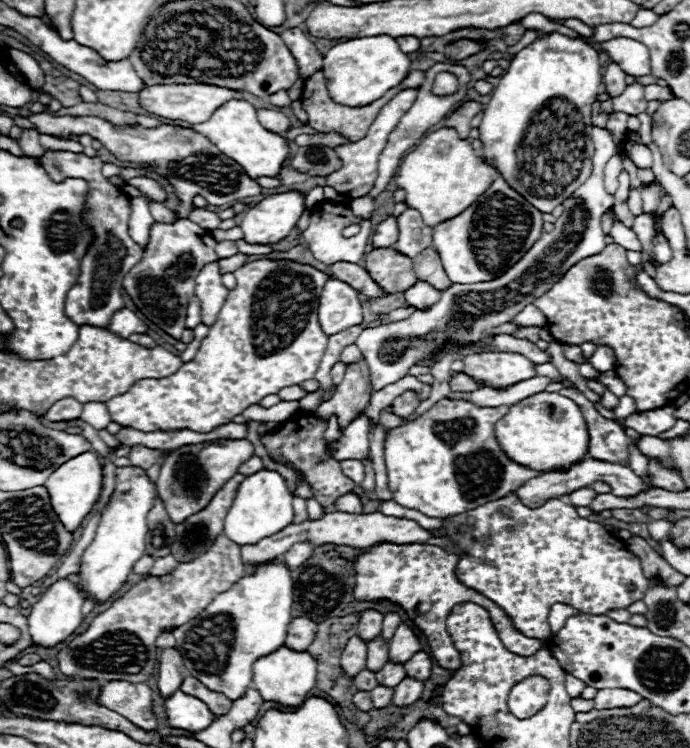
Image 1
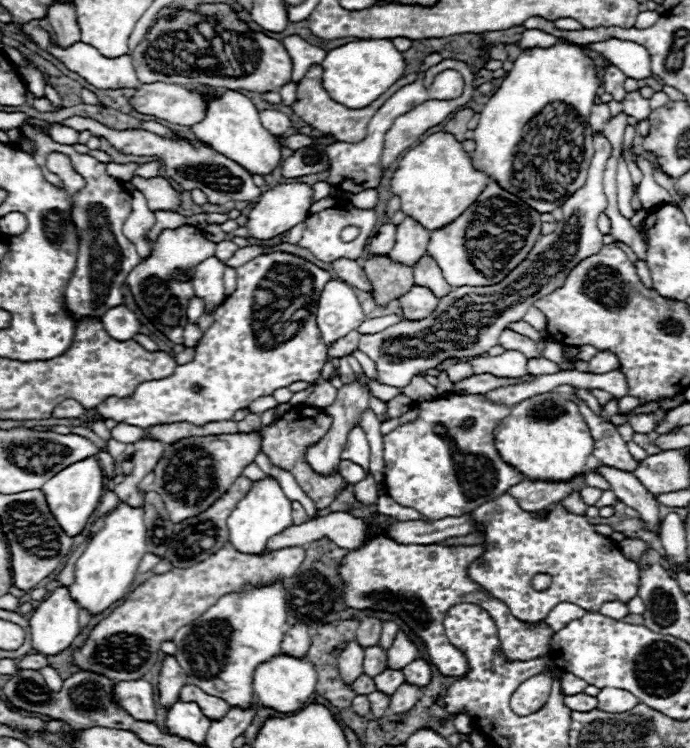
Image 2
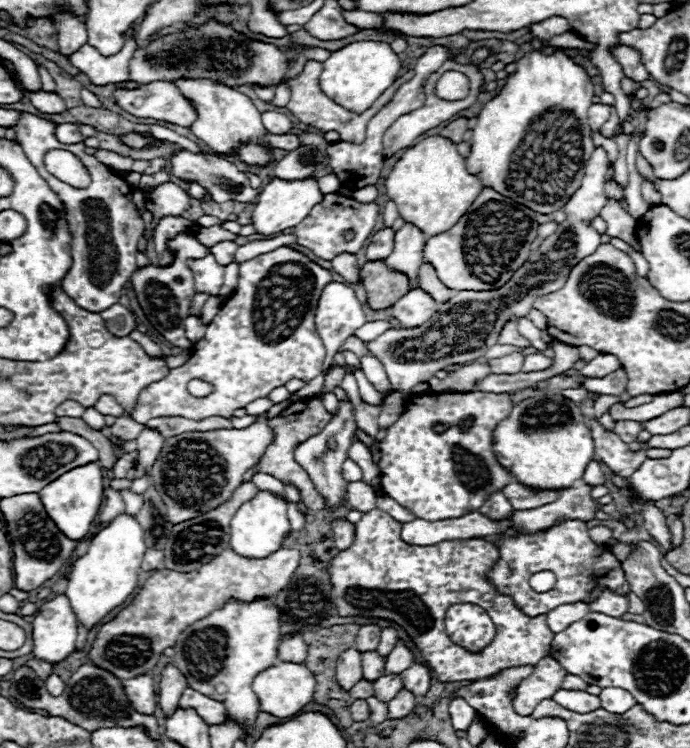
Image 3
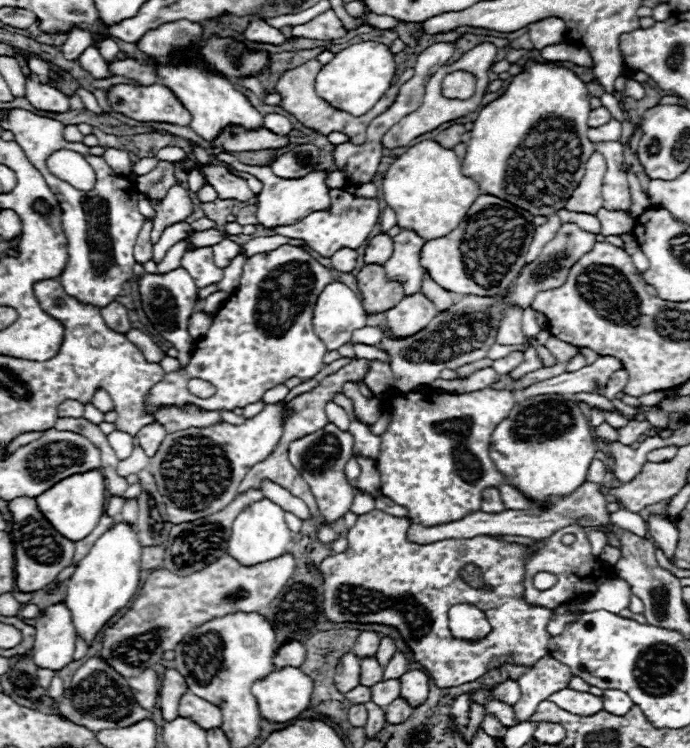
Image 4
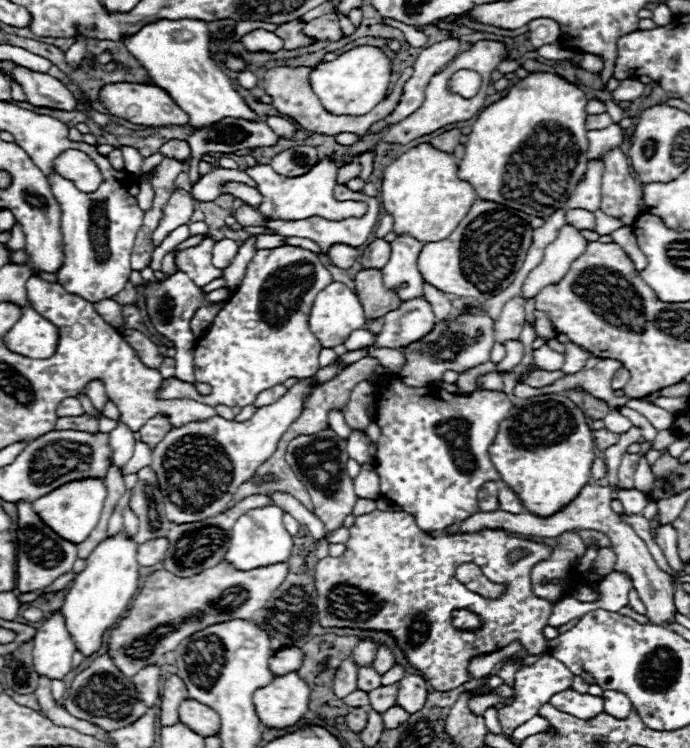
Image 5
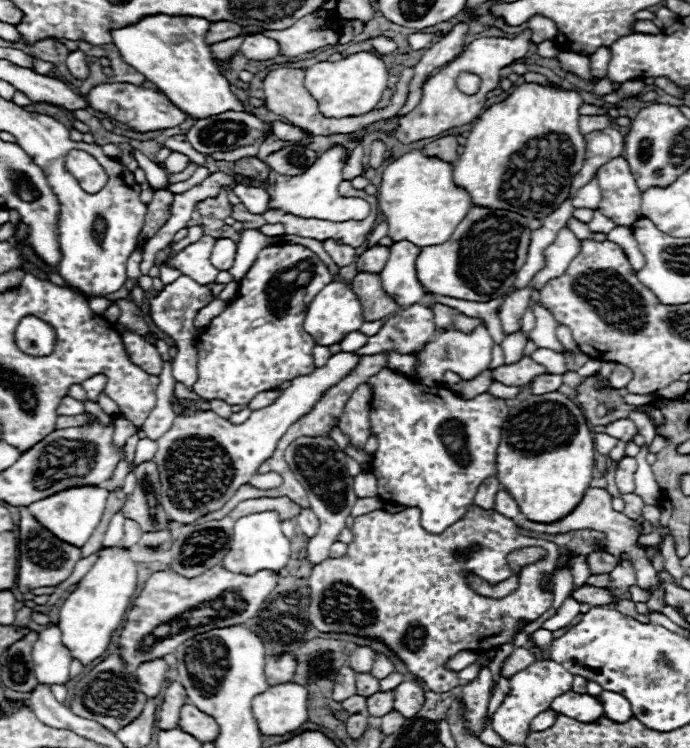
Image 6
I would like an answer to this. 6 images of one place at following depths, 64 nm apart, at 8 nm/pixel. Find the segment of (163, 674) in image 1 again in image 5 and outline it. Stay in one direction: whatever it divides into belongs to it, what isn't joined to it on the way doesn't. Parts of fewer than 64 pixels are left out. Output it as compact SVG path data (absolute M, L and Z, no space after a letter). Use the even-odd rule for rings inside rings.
M170 674L160 694L160 724L162 726L170 726L178 722L178 706L184 698L188 698L188 690L182 678L176 674Z

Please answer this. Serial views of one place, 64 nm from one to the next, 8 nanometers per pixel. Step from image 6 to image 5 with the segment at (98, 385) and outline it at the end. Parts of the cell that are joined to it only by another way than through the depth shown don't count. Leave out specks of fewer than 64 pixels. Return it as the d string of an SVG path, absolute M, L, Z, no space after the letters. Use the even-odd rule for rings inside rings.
M90 382L90 386L88 386L88 398L102 412L104 406L108 404L108 396L104 392L104 384L102 382Z

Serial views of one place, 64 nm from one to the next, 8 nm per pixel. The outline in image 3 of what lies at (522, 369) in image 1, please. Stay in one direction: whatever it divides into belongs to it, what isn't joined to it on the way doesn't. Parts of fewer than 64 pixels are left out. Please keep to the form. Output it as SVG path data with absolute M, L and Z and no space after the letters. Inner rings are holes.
M512 352L502 358L486 360L486 366L490 368L492 374L518 374L522 370L522 364L524 364L524 354L520 352Z

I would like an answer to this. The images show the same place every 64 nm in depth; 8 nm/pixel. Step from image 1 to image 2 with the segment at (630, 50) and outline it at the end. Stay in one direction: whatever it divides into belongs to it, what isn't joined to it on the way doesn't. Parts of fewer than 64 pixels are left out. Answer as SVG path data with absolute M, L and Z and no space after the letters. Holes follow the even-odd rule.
M612 38L606 42L596 42L596 44L582 45L582 47L604 54L614 66L622 68L628 78L642 80L642 78L652 76L648 50L636 42Z

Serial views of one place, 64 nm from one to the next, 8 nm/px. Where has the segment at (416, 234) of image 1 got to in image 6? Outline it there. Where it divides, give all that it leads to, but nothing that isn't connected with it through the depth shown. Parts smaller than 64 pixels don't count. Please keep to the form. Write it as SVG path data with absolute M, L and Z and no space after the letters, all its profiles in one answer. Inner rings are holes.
M408 240L394 242L390 246L390 258L380 272L382 286L388 294L396 296L400 306L410 306L424 298L424 286L420 286L416 276L416 258L420 248Z

